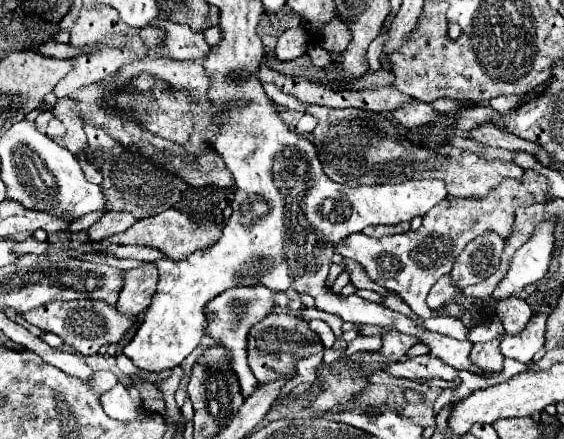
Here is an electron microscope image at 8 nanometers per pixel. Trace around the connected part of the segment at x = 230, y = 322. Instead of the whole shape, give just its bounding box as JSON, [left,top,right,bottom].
[206,286,276,396]

